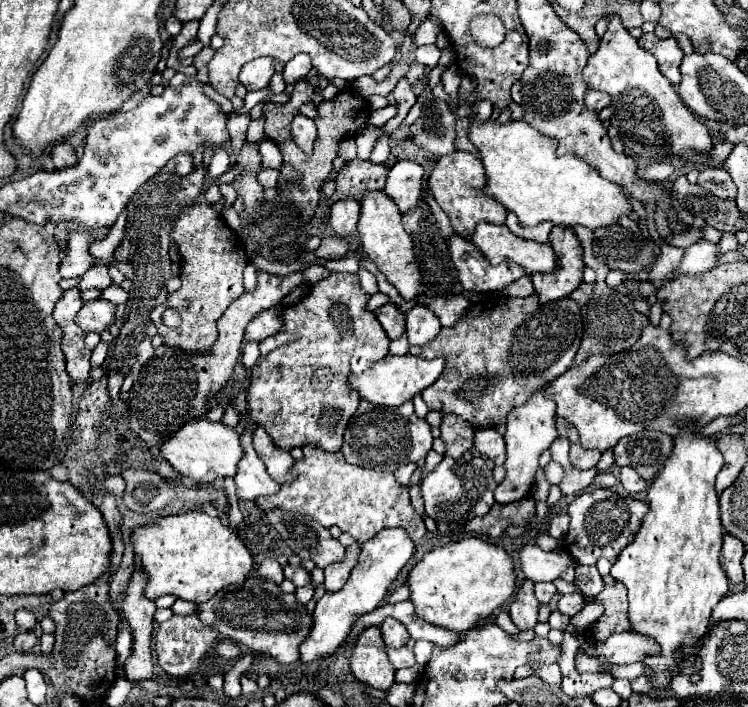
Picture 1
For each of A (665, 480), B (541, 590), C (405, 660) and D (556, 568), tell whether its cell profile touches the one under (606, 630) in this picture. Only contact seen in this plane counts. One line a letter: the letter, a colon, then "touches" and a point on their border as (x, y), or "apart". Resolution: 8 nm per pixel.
A: touches (627, 602)
B: apart
C: apart
D: apart

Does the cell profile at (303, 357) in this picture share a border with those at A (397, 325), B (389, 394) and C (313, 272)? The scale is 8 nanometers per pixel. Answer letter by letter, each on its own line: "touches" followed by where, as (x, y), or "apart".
A: touches (381, 326)
B: touches (352, 387)
C: touches (322, 279)

